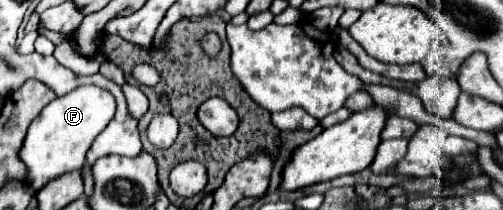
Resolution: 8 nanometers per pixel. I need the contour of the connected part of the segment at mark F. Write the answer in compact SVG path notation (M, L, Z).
M93 85L79 87L63 97L53 99L29 125L27 137L19 151L19 159L27 167L25 183L39 191L49 181L77 171L85 163L85 153L91 147L93 139L107 127L107 123L115 115L115 99L109 91Z

